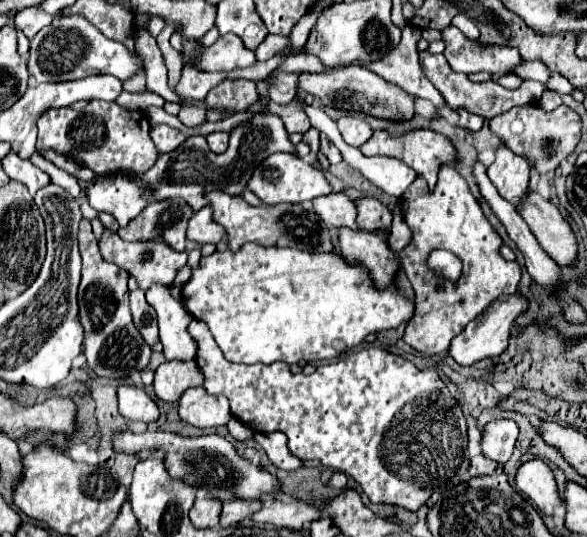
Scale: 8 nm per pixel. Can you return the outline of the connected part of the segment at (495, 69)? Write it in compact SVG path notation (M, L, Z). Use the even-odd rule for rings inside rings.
M454 25L444 27L440 33L442 41L446 43L444 57L454 71L466 75L486 71L494 77L502 77L512 73L522 63L522 57L516 49L506 45L482 45L480 41L470 41Z

